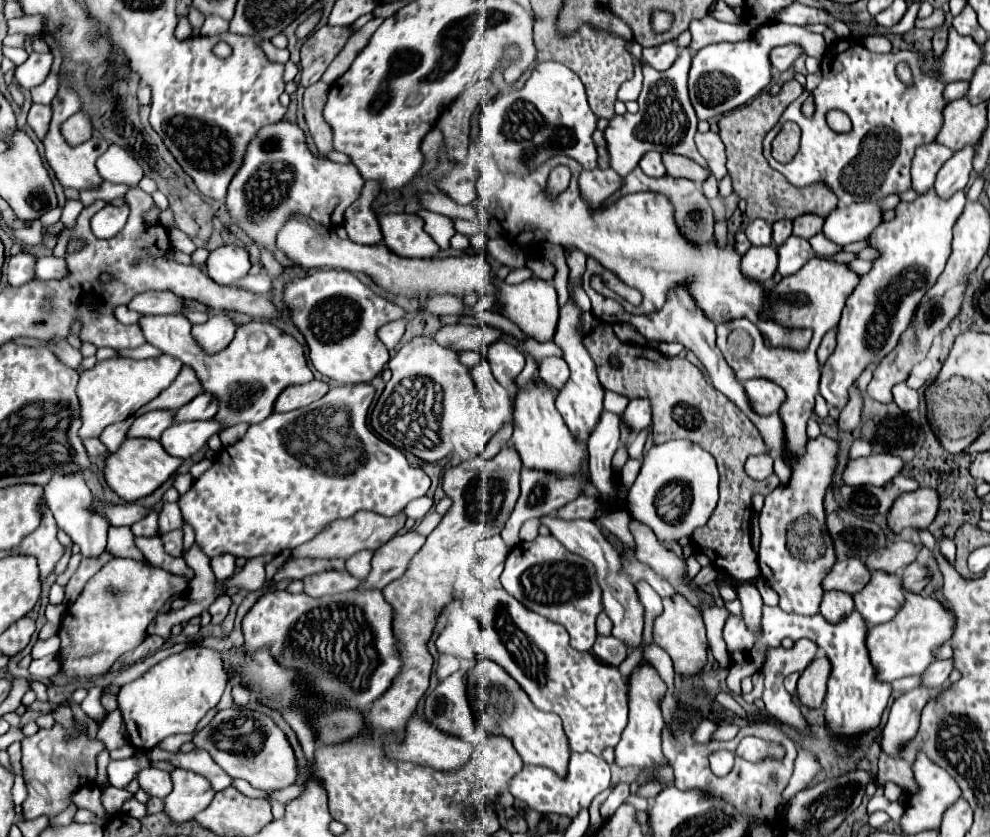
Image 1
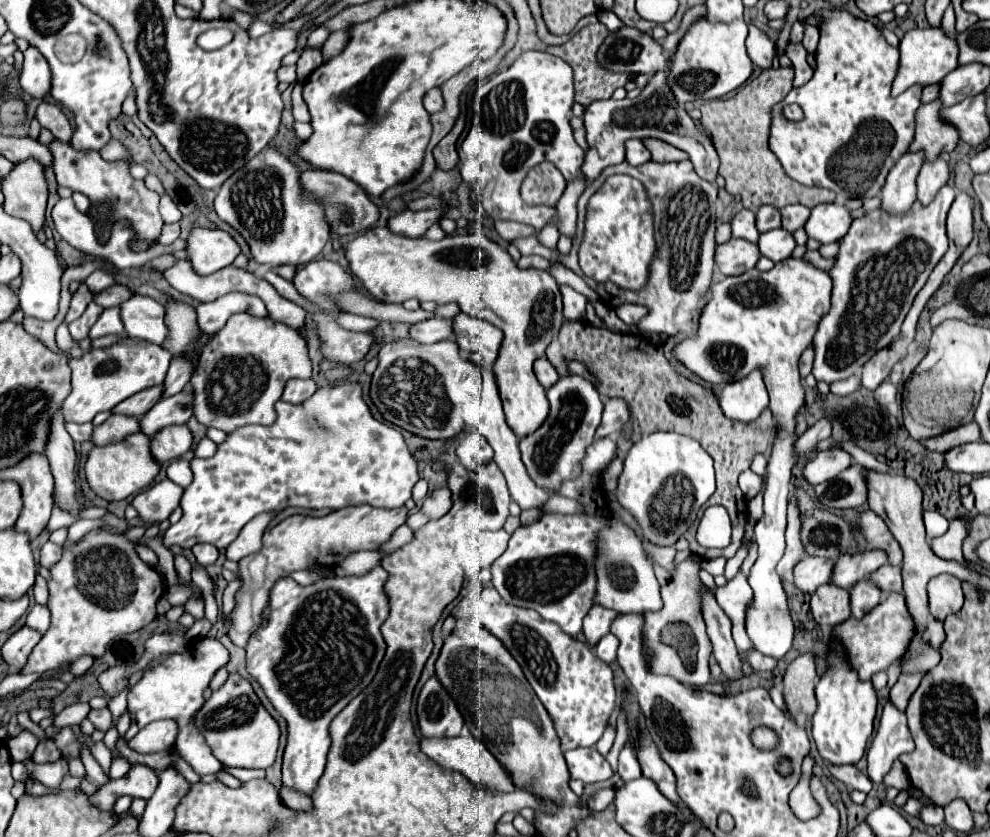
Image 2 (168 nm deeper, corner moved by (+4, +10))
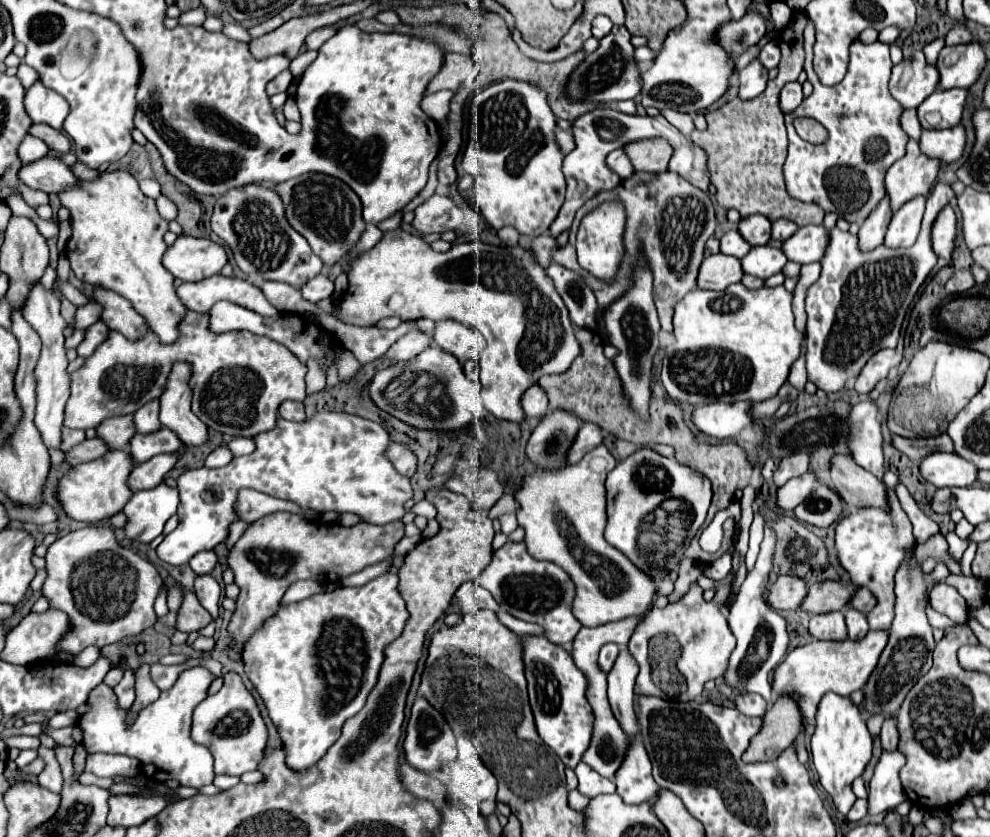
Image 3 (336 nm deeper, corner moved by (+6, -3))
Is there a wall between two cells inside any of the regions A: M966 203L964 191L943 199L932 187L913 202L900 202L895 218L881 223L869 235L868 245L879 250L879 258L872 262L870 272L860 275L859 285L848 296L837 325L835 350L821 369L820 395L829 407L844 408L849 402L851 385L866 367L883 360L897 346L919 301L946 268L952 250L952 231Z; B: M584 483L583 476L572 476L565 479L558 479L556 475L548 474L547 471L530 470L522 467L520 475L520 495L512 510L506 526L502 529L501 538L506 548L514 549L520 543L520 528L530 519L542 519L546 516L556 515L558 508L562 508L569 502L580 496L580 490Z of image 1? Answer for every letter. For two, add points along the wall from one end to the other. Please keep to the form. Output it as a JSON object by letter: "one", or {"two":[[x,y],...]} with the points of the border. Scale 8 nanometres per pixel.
{"A":"one","B":"one"}

